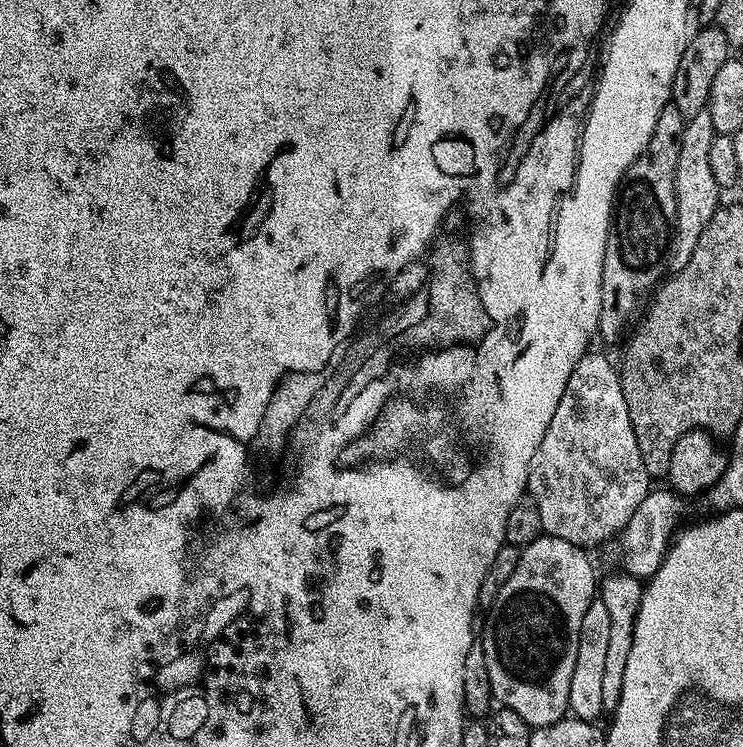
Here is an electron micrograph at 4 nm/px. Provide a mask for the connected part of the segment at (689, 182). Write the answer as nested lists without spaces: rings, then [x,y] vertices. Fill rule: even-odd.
[[[707,110],[687,117],[682,134],[682,146],[678,154],[678,170],[676,171],[676,226],[670,245],[670,264],[679,270],[690,262],[690,254],[694,254],[694,246],[698,246],[698,238],[702,238],[702,230],[710,218],[714,218],[717,208],[721,207],[722,189],[714,178],[714,170],[710,170],[710,142],[717,136],[714,122]]]

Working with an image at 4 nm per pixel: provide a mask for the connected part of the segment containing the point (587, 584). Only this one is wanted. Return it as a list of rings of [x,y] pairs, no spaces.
[[[547,534],[539,536],[534,542],[523,545],[520,548],[518,564],[514,569],[514,574],[507,579],[506,584],[498,590],[496,601],[491,608],[487,609],[488,621],[484,624],[484,637],[482,643],[486,654],[486,670],[490,670],[490,690],[492,699],[499,707],[514,710],[522,722],[528,724],[529,729],[535,730],[542,726],[550,726],[554,722],[565,719],[569,715],[568,703],[570,702],[570,678],[574,675],[574,661],[578,659],[578,630],[582,630],[582,618],[586,610],[592,605],[594,597],[598,592],[598,575],[592,569],[592,560],[585,549],[574,546],[562,538],[554,538]]]

